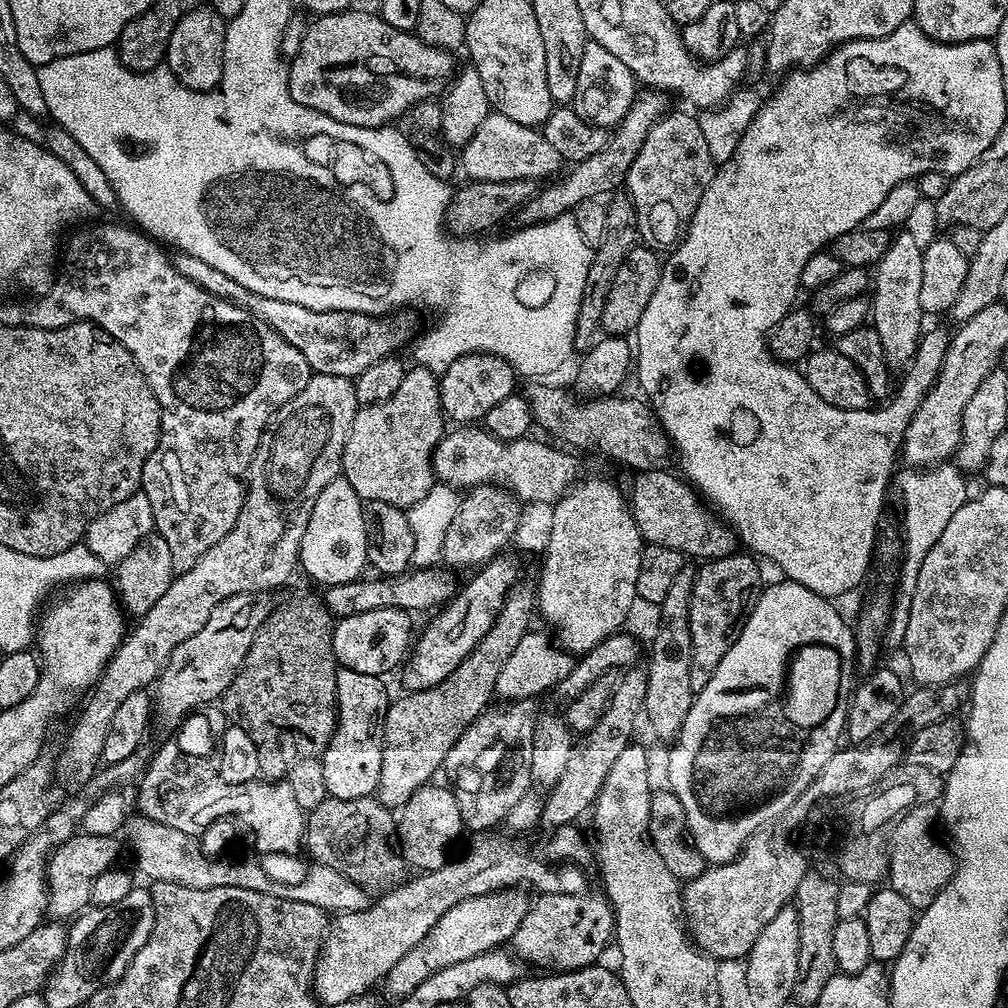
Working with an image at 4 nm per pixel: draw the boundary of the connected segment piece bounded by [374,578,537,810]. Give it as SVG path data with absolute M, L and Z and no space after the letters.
M524 578L517 579L515 586L508 592L508 597L498 618L494 618L494 626L484 635L482 642L478 642L478 646L474 646L474 650L470 650L470 654L460 663L458 670L454 670L454 674L442 678L442 682L438 682L438 686L430 686L426 690L417 692L409 691L404 694L408 696L400 696L397 700L395 697L389 703L388 713L384 719L382 772L378 774L378 784L374 793L375 799L380 803L393 810L399 809L423 784L429 783L435 777L432 775L443 769L444 758L454 746L456 739L493 703L498 674L502 670L506 658L510 658L510 654L514 654L514 646L518 646L518 642L522 642L525 632L529 631L528 611L531 608L533 611L536 590L537 585L533 581L531 584Z

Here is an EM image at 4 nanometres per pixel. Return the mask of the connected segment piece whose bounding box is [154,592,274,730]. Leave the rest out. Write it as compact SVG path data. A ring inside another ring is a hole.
M243 592L234 594L210 613L206 626L198 634L190 634L182 646L170 654L168 665L160 672L154 685L154 712L166 727L175 729L193 711L199 700L219 701L224 691L234 682L236 671L244 664L246 654L254 642L254 634L271 614L272 592Z

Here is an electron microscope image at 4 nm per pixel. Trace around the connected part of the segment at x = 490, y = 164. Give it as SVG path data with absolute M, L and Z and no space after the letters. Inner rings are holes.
M489 111L488 117L474 130L470 142L464 145L458 156L462 172L468 180L485 180L486 182L506 182L507 180L530 180L540 182L543 176L555 177L562 167L558 150L546 142L540 128L522 126L506 118L501 112Z

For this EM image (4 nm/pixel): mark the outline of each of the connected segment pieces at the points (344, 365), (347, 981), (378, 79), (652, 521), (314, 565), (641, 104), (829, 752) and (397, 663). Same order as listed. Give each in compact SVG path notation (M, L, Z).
M177 251L175 255L174 263L178 274L190 278L190 282L202 286L210 294L242 306L247 312L252 312L269 324L275 332L282 334L282 338L286 338L286 342L290 342L290 346L294 346L294 350L298 350L298 354L302 354L302 358L306 358L313 373L322 376L354 378L362 374L362 370L374 366L374 362L378 362L383 356L393 355L399 344L407 345L418 332L415 322L408 319L407 311L404 310L397 311L391 318L367 316L361 312L310 310L306 306L298 306L298 302L282 302L282 298L266 298L262 294L254 294L246 290L246 286L234 282L234 278L226 278L222 270L214 270L214 266L202 262L202 258L194 258L181 251Z
M570 823L561 826L561 828L557 828L556 831L553 831L551 834L545 835L545 840L541 842L541 844L527 844L527 839L524 838L508 838L512 840L503 840L502 837L499 836L499 831L496 830L485 830L482 832L475 833L471 838L472 841L468 844L468 849L465 850L464 853L461 854L460 857L449 859L448 863L443 864L441 868L438 870L434 870L433 872L421 872L419 874L413 875L413 880L411 878L405 879L403 882L395 885L391 890L385 891L383 894L377 895L380 896L371 901L368 907L363 908L360 912L342 912L339 913L329 923L325 934L322 939L322 943L320 946L320 955L316 958L316 969L312 971L312 991L319 1003L321 1005L328 1004L328 1006L335 1006L338 1002L350 1002L350 998L354 998L355 996L363 996L367 993L375 983L378 984L381 981L381 978L387 976L388 972L391 968L394 967L395 964L401 960L402 957L407 954L410 950L414 950L414 946L418 946L423 940L427 940L428 935L430 934L430 930L433 926L438 922L438 918L442 918L442 914L446 914L446 910L450 910L450 906L458 906L458 902L462 902L466 898L470 898L471 896L484 896L487 892L495 892L503 889L505 885L509 882L520 882L516 880L533 880L536 884L548 884L544 885L547 888L547 891L550 892L567 892L573 886L579 885L576 884L580 880L580 876L576 872L564 872L568 868L568 860L572 864L584 864L587 860L590 860L590 844L584 841L584 836L579 832L577 825L575 823Z
M349 10L346 12L335 12L329 16L318 16L309 23L306 34L302 38L302 46L298 50L298 54L291 57L290 60L290 67L288 68L288 89L294 98L294 102L298 102L307 108L318 110L338 122L346 122L350 126L362 126L363 128L383 128L396 122L396 119L398 119L403 112L404 115L411 113L414 105L421 104L424 100L439 97L441 93L443 93L444 89L448 87L449 80L451 80L454 75L454 67L452 68L453 53L422 42L420 37L412 32L403 32L394 26L390 26L390 22L386 22L375 11L356 11L357 10Z
M658 468L648 472L633 471L631 476L632 481L626 487L628 509L645 545L670 546L670 550L683 552L685 557L697 556L700 562L726 558L737 551L736 533L701 499L691 484Z
M342 478L330 481L318 494L314 510L310 510L310 522L306 522L306 534L300 543L299 567L312 580L323 586L341 584L361 579L363 568L369 567L364 526L364 501L354 494L354 486Z
M655 90L637 91L636 100L630 106L630 110L626 110L624 117L620 120L619 124L616 125L611 135L609 135L606 146L602 146L602 150L598 150L598 154L590 154L590 158L573 163L571 165L572 173L570 173L565 180L557 179L555 182L552 182L557 182L557 184L552 184L549 188L541 187L537 190L536 193L528 199L522 207L519 208L519 223L521 225L541 224L543 220L553 220L559 216L566 216L569 215L569 213L571 213L573 209L582 202L608 198L611 197L617 190L623 189L628 179L630 166L634 166L634 158L638 158L638 150L642 150L642 142L646 142L646 134L650 134L652 127L654 127L666 114L664 100L666 100L666 96L663 92L657 92Z
M784 578L784 579L781 579L781 581L782 581L782 582L781 582L781 584L772 584L772 585L770 585L770 586L769 586L769 588L768 588L768 585L767 585L767 587L765 587L765 588L764 588L764 589L763 589L763 591L761 591L761 593L760 593L760 597L759 597L759 598L758 598L758 602L757 602L757 603L756 603L756 605L755 605L755 606L754 606L754 610L753 610L753 611L752 611L752 613L751 613L751 614L750 614L750 618L749 618L749 619L748 619L748 621L747 621L747 622L745 622L745 623L744 623L744 625L743 625L743 626L742 626L742 634L738 634L738 638L737 638L737 639L736 639L736 641L735 641L735 642L734 642L734 646L730 646L730 650L726 650L726 658L722 658L722 662L718 662L718 670L714 670L714 674L713 674L713 675L712 675L712 676L711 676L711 677L710 677L710 682L706 682L706 686L702 686L702 690L701 690L701 691L700 691L700 692L697 692L697 693L695 693L695 696L694 696L694 699L693 699L693 701L692 701L692 705L691 705L691 706L690 706L690 708L689 708L689 713L688 713L688 714L686 714L686 718L685 718L685 721L684 721L684 722L682 722L682 726L681 726L681 728L680 728L680 733L679 733L679 735L678 735L678 736L676 736L676 738L675 738L675 740L674 740L674 743L673 743L673 744L672 744L672 745L671 745L671 747L673 747L673 748L672 748L672 753L670 753L670 754L669 754L669 756L668 756L668 780L666 780L666 784L667 784L667 787L669 787L669 788L671 788L671 790L672 790L672 792L673 792L673 793L674 793L674 794L678 794L678 802L682 802L682 810L686 810L686 822L687 822L687 823L688 823L688 830L687 830L687 835L688 835L688 836L689 836L689 837L690 837L690 843L691 843L691 845L692 845L692 847L694 847L694 848L697 848L697 849L698 849L698 850L699 850L699 851L700 851L700 853L701 853L701 854L702 854L702 858L703 858L703 859L704 859L704 860L705 860L705 861L706 861L706 862L707 862L707 863L708 863L708 864L709 864L709 865L713 865L713 864L729 864L729 862L731 862L731 860L734 860L734 859L736 859L736 857L737 857L737 856L739 856L739 854L740 854L740 850L741 850L741 848L743 848L743 846L744 846L744 843L745 843L745 842L746 842L746 841L748 841L748 840L749 840L749 838L751 838L751 836L753 836L753 834L754 834L754 833L756 833L756 832L757 832L757 830L758 830L758 829L759 829L759 828L764 828L764 827L766 827L766 825L767 825L767 824L769 824L769 822L770 822L770 821L771 821L771 820L773 820L773 819L774 819L774 818L778 818L778 814L782 814L782 813L783 813L783 812L784 812L784 811L785 811L785 810L786 810L786 806L790 806L790 805L792 805L792 804L793 804L793 803L794 803L794 798L798 798L798 794L802 794L802 790L806 790L806 786L810 786L810 782L811 782L811 781L812 781L812 780L813 780L813 779L814 779L814 778L818 778L818 774L819 774L819 773L820 773L820 771L821 771L821 770L822 770L822 766L826 766L826 762L830 762L830 758L831 758L831 757L832 757L832 756L833 756L833 754L834 754L834 753L835 753L835 752L836 752L836 749L837 749L837 748L839 748L839 747L841 747L841 744L842 744L842 737L843 737L843 736L844 736L844 735L845 735L845 732L846 732L846 721L847 721L847 718L848 718L848 702L849 702L849 699L850 699L850 697L851 697L851 694L852 694L852 690L853 690L853 687L854 687L854 679L853 679L853 680L852 680L852 664L853 664L853 668L854 668L854 661L855 661L855 660L856 660L856 637L855 637L855 635L854 635L854 632L853 632L853 629L852 629L852 628L851 628L851 627L850 627L850 624L847 624L847 622L846 622L846 621L844 621L844 620L843 620L843 618L842 618L842 617L840 617L840 612L839 612L839 610L838 610L838 609L836 609L836 608L835 608L835 606L834 606L834 605L832 605L832 604L835 604L835 603L833 603L833 601L832 601L832 600L831 600L831 599L829 599L829 597L827 597L827 596L819 596L819 595L818 595L818 594L814 594L814 590L806 590L806 586L802 586L802 585L801 585L801 584L796 584L796 583L795 583L795 582L794 582L794 581L792 581L792 580L789 580L789 579L787 579L787 578Z
M401 608L366 610L366 614L345 616L335 621L332 630L332 649L340 668L358 670L362 674L383 677L391 668L399 669L405 663L414 640L413 617Z

